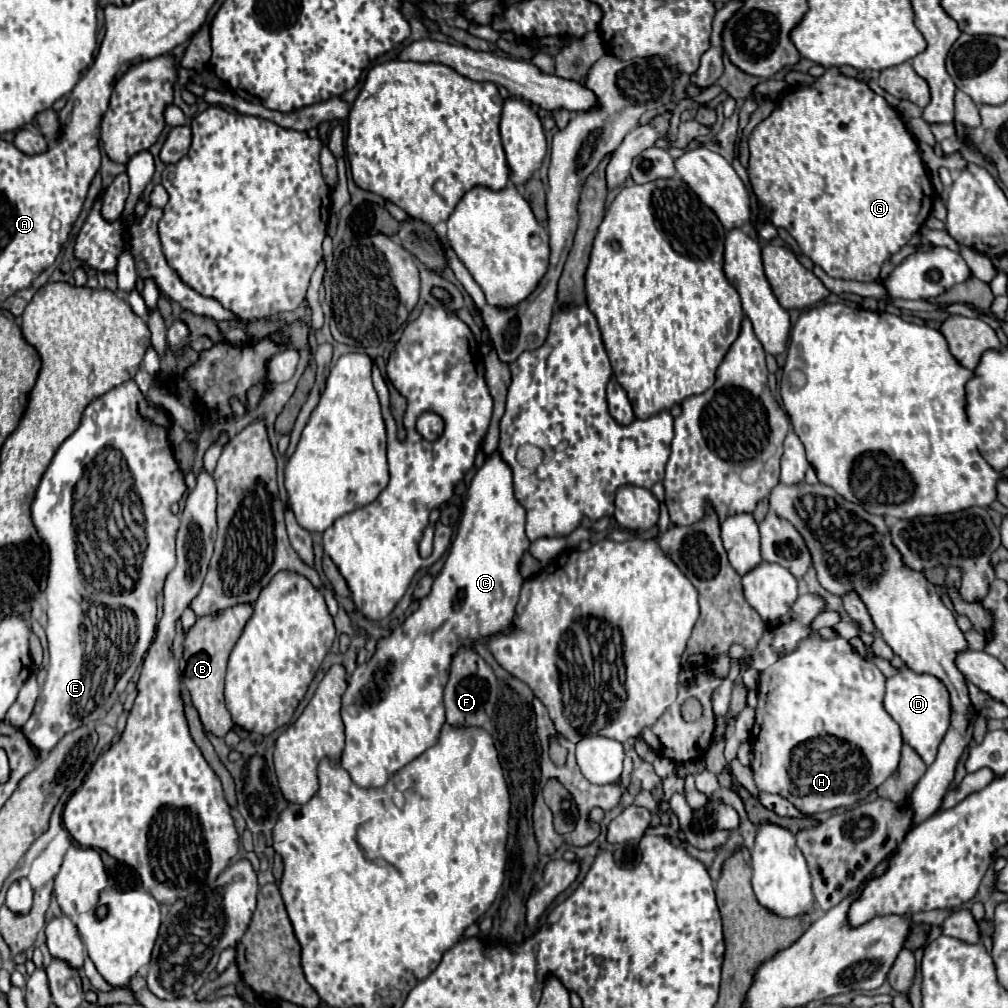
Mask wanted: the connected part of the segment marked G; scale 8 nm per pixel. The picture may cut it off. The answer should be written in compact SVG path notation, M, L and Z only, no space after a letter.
M834 67L826 69L826 73L814 85L810 85L810 87L794 87L794 89L786 91L780 97L778 107L772 111L772 115L768 119L764 119L754 129L754 133L750 135L750 167L748 167L748 175L750 175L752 191L756 193L758 201L770 213L770 221L776 227L784 227L796 239L802 253L806 257L810 257L816 265L820 265L830 277L846 279L846 281L862 281L862 283L878 281L884 261L888 261L894 253L898 253L910 241L910 237L916 231L920 231L920 227L924 225L926 217L932 211L932 201L934 201L934 187L932 187L932 183L930 183L930 179L926 175L926 167L922 163L918 143L910 135L910 131L906 129L900 113L894 111L892 107L888 107L886 99L876 95L864 81L844 77Z

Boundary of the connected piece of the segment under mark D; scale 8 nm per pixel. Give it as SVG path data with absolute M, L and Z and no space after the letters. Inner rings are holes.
M902 669L886 681L884 709L900 725L904 743L910 745L926 765L930 765L936 759L938 745L950 725L948 691L944 685L932 675L918 675L910 669Z

